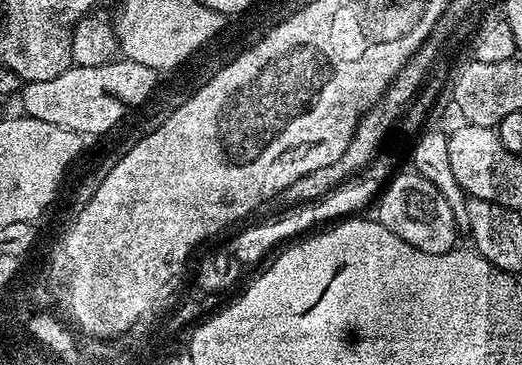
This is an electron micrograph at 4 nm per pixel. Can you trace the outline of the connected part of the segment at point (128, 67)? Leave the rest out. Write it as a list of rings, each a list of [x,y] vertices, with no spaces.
[[[116,59],[101,67],[72,64],[57,79],[26,82],[17,101],[23,104],[26,116],[41,119],[41,123],[54,123],[80,135],[107,133],[130,109],[148,104],[147,96],[155,89],[155,77],[156,70],[130,59]]]

